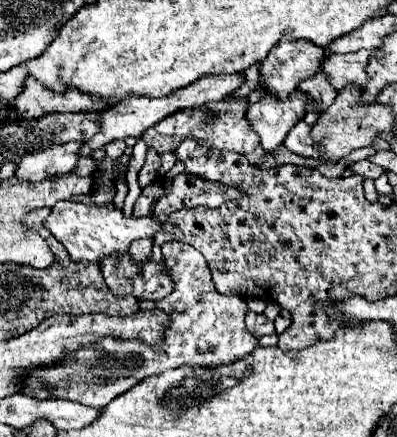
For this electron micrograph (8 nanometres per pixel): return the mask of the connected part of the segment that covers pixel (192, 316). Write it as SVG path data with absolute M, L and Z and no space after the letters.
M168 241L162 247L164 253L164 263L170 271L170 277L174 281L174 291L166 297L156 301L158 309L164 309L172 315L170 327L166 329L166 341L162 345L144 345L140 341L120 341L106 337L98 347L82 349L76 351L76 355L68 355L60 365L50 367L46 371L34 371L24 379L24 387L20 393L34 397L34 399L70 399L70 401L80 401L82 405L92 405L92 407L106 407L116 395L122 395L128 391L132 385L142 381L148 375L158 375L168 369L176 369L182 365L222 365L222 363L232 363L256 349L256 337L252 337L246 327L244 327L244 315L246 315L246 301L240 299L238 295L222 295L216 291L210 269L206 265L206 259L188 243L180 241Z

